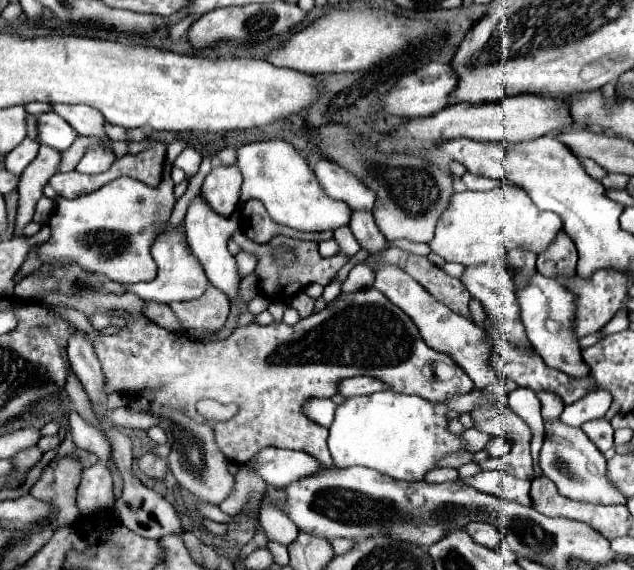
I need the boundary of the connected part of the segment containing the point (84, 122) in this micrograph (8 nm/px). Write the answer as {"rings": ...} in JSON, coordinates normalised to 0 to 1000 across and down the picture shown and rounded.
{"rings":[[[87,182],[84,196],[99,204],[115,221],[115,228],[128,239],[150,239],[150,242],[159,242],[159,246],[169,242],[166,207],[150,189],[128,186],[128,182],[115,182],[115,186]]]}

